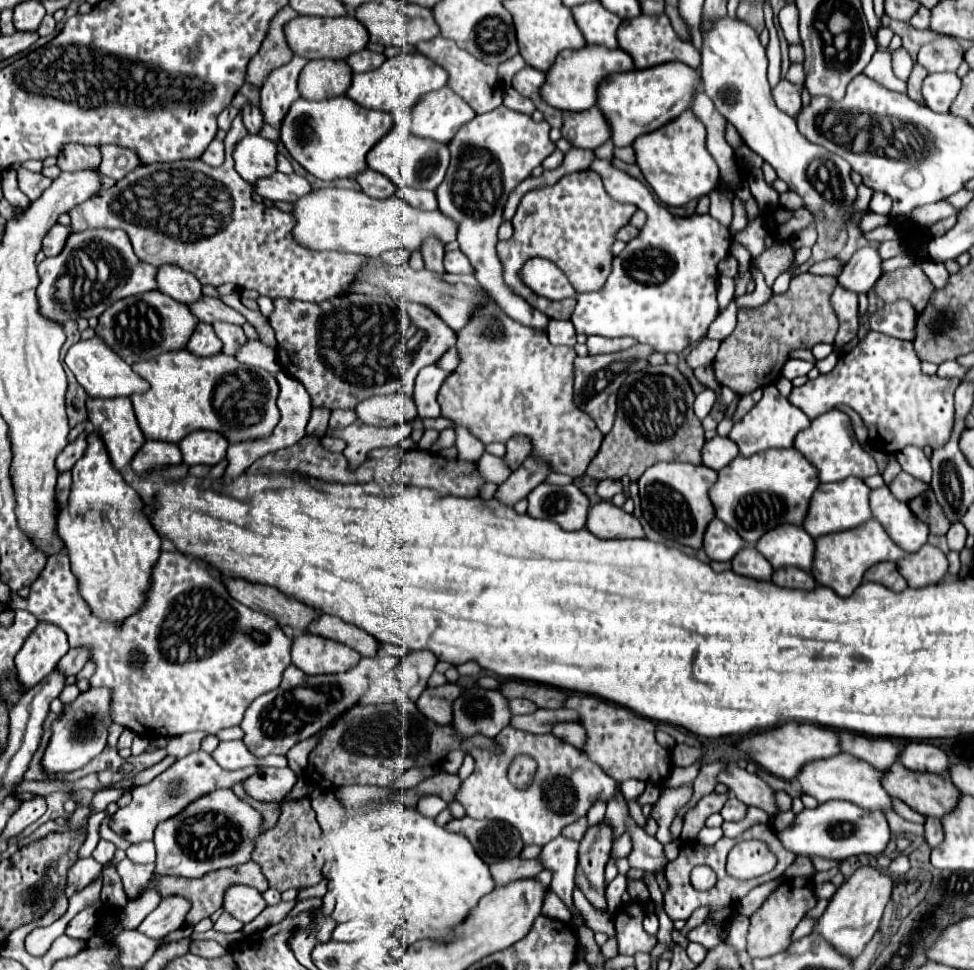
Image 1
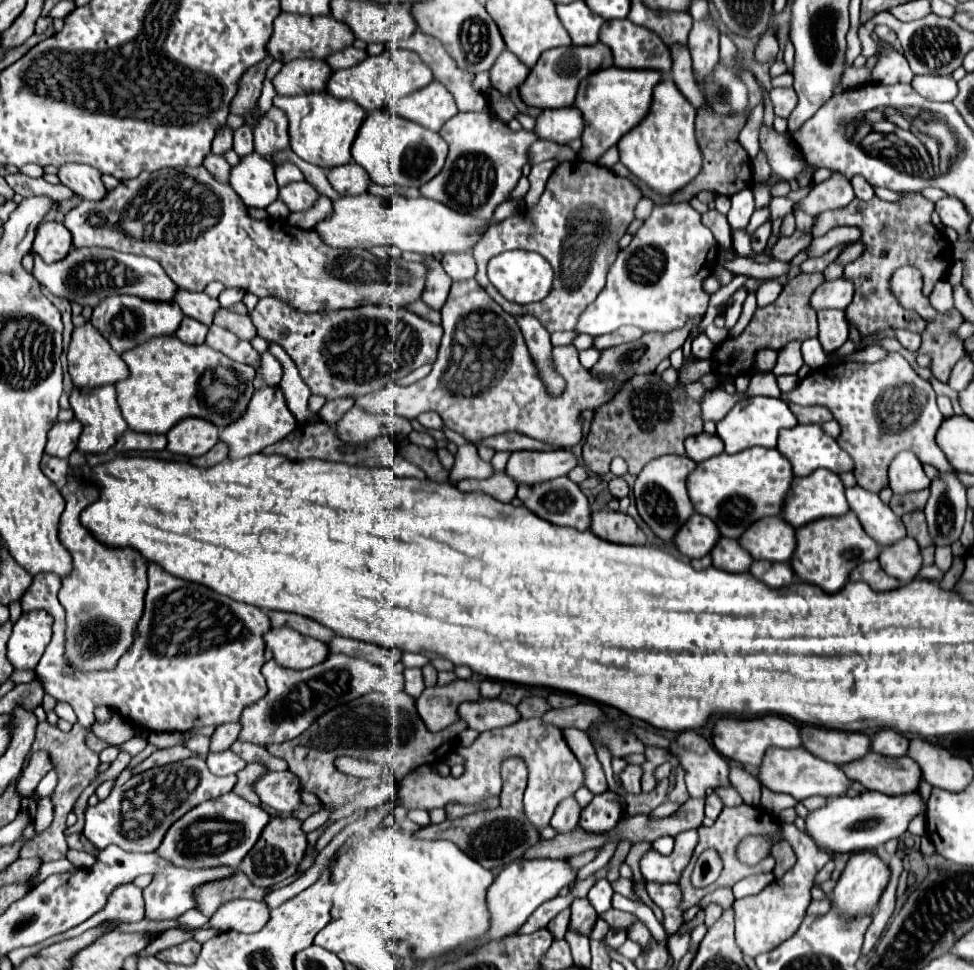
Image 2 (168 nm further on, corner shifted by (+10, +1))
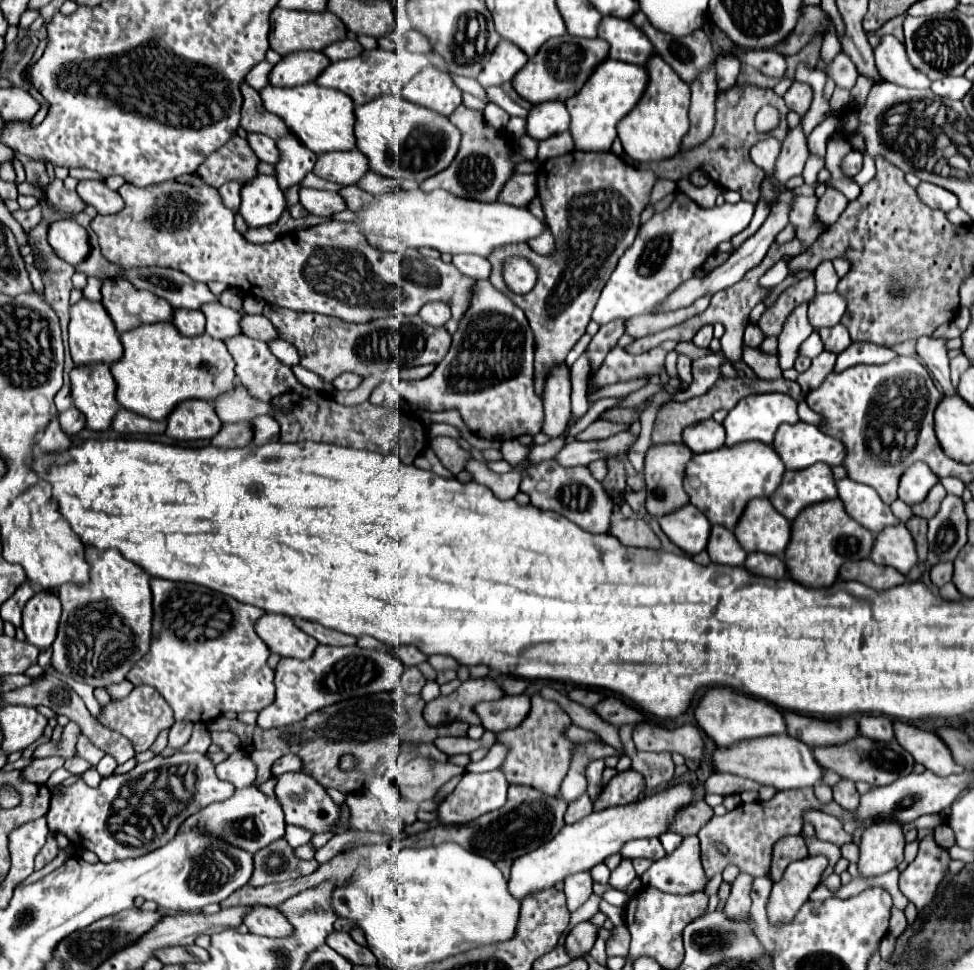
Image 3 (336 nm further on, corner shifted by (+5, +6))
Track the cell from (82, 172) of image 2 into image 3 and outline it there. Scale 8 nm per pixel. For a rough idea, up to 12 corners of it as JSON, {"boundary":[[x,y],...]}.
{"boundary":[[81,181],[79,197],[99,215],[115,215],[123,209],[117,191],[103,181]]}

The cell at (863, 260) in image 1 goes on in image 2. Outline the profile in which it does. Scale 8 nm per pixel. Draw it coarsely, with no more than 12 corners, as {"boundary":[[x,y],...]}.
{"boundary":[[846,276],[824,282],[810,298],[812,308],[840,308],[852,302]]}

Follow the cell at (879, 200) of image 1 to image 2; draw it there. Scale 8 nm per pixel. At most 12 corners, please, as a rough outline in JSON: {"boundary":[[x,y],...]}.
{"boundary":[[860,176],[852,182],[854,194],[860,200],[872,200],[874,188]]}

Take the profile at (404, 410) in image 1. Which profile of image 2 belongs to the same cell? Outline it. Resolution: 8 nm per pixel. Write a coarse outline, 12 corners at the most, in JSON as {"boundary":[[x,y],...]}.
{"boundary":[[452,282],[426,378],[356,398],[370,414],[434,410],[474,444],[520,432],[568,450],[606,404],[572,344],[552,396],[506,314]]}

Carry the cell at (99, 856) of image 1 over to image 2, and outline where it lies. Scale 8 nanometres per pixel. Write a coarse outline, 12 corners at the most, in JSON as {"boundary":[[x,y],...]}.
{"boundary":[[68,850],[68,860],[78,868],[90,868],[94,856],[82,850]]}

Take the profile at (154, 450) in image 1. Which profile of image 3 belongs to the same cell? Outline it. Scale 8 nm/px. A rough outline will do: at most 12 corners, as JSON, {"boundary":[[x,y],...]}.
{"boundary":[[123,407],[117,433],[163,433],[165,421],[145,419]]}

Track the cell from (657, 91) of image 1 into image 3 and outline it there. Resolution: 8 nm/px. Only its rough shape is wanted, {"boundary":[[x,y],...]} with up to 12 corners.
{"boundary":[[605,59],[565,101],[579,151],[609,151],[645,67]]}

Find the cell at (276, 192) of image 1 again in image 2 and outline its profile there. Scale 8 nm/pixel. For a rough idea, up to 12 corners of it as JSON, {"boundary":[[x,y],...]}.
{"boundary":[[306,180],[278,190],[292,212],[310,208],[318,198]]}

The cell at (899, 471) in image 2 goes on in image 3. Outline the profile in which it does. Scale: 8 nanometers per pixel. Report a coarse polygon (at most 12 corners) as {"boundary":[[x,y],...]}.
{"boundary":[[915,463],[901,477],[899,499],[921,503],[937,481],[925,463]]}

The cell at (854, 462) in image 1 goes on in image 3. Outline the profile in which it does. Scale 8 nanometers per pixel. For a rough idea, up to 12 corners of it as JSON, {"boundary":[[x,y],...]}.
{"boundary":[[803,421],[781,425],[773,449],[785,469],[845,459],[837,439]]}

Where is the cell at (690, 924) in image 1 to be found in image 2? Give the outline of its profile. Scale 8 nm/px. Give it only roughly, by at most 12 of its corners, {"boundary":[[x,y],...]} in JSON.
{"boundary":[[716,888],[698,904],[704,909],[708,904],[718,904],[728,910],[734,902],[730,888]]}

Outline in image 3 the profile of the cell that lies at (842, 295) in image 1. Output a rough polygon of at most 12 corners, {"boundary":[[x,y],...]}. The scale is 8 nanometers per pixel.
{"boundary":[[841,325],[821,329],[825,351],[837,355],[851,345]]}

